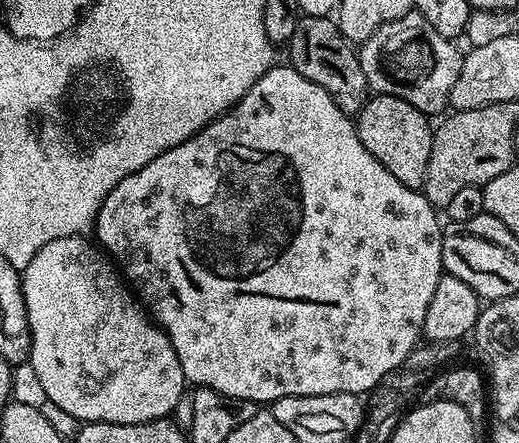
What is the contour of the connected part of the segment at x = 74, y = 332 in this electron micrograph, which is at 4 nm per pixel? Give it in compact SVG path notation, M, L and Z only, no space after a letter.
M85 236L65 237L64 239L52 239L52 243L44 243L36 255L32 255L32 263L28 263L21 270L22 294L24 295L24 307L30 324L30 355L28 366L34 372L42 393L62 413L75 417L78 423L88 421L103 421L104 423L148 423L161 417L169 418L173 414L177 401L182 393L187 392L188 382L180 359L168 339L168 335L152 320L149 312L136 300L135 294L128 288L127 282L120 276L119 270L112 264L111 258L93 240Z

